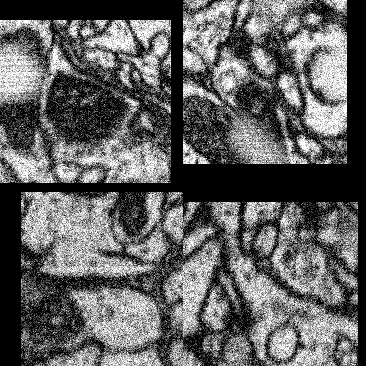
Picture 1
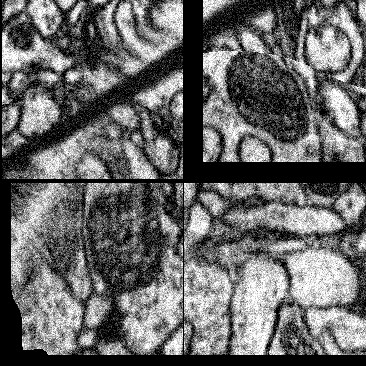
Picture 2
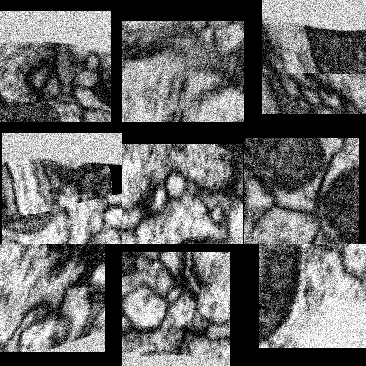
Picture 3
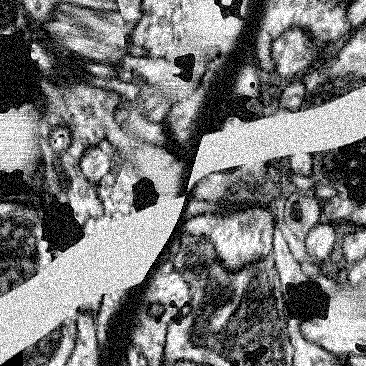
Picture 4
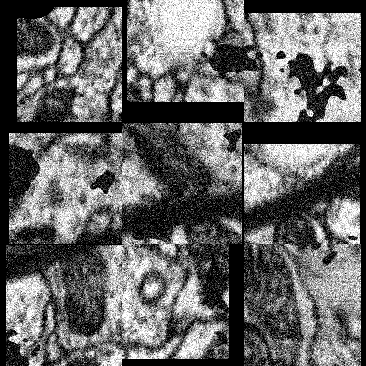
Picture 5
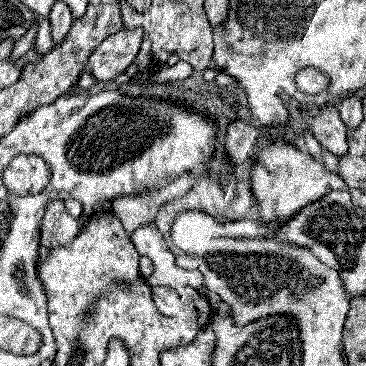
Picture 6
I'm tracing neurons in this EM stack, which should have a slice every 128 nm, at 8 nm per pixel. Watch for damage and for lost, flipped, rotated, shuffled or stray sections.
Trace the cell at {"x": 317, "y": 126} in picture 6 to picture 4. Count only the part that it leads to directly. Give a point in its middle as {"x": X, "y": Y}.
{"x": 301, "y": 165}

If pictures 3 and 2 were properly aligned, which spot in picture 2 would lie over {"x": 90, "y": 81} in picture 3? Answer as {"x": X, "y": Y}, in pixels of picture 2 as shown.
{"x": 141, "y": 112}

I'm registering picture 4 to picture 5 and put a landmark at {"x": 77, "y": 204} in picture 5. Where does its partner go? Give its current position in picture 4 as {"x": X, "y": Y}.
{"x": 76, "y": 170}

